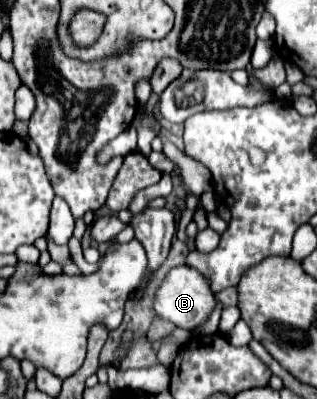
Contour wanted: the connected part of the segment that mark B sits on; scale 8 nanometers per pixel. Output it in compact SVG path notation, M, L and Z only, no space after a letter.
M193 266L173 268L167 274L163 286L159 288L155 300L155 312L183 330L195 330L197 326L201 326L209 318L213 308L215 308L215 294L211 290L211 282Z

